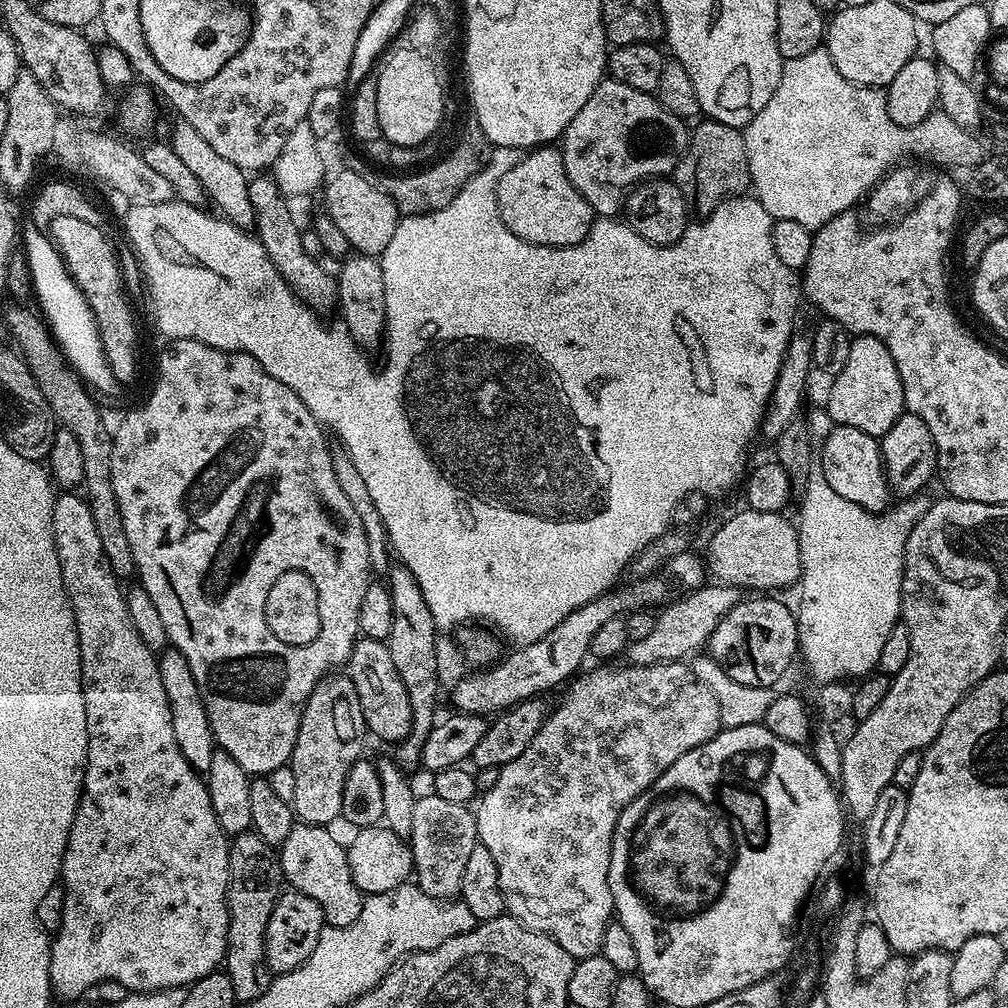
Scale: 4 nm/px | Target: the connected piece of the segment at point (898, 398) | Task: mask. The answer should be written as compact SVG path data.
M857 336L852 340L846 366L837 376L831 377L830 384L832 389L828 392L826 411L833 425L854 426L854 430L862 430L862 434L879 438L906 410L898 366L894 366L890 350L886 350L876 336Z

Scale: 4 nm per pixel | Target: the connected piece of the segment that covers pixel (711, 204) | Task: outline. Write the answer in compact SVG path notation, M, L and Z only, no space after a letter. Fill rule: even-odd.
M704 118L700 122L697 128L691 129L688 149L678 162L674 182L682 190L689 209L697 217L703 218L728 197L745 195L752 187L752 175L743 131L734 126L726 126L717 120Z

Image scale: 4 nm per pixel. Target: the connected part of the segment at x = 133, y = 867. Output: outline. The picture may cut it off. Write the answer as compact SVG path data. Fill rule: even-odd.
M60 494L55 497L56 505L52 511L52 525L54 526L54 542L58 550L58 562L62 566L62 578L66 586L66 594L68 600L72 604L74 610L74 618L76 619L76 629L78 630L78 642L80 643L80 669L82 670L82 690L86 698L86 730L88 731L88 763L84 766L84 792L80 795L80 805L74 814L74 822L70 826L70 834L68 835L68 845L66 846L66 854L64 861L60 867L60 880L64 890L64 913L62 914L62 926L54 934L52 940L52 953L50 954L50 976L52 978L52 991L57 997L65 996L68 1002L75 1001L77 998L83 997L85 994L91 993L94 985L98 982L106 982L113 980L114 982L122 982L122 986L128 988L129 993L138 992L156 992L165 988L183 989L185 986L191 986L196 980L206 978L206 974L217 971L223 965L224 955L228 949L228 845L229 837L224 835L222 826L218 826L218 818L214 814L214 806L210 802L210 794L208 793L208 785L205 777L201 773L196 772L190 766L190 762L186 762L186 758L182 756L182 750L178 750L178 738L174 738L174 726L170 722L170 702L166 702L166 690L162 687L162 674L160 673L160 661L157 653L147 648L146 643L138 636L138 631L131 622L130 612L127 609L127 598L125 589L120 589L121 581L114 574L114 570L110 570L110 562L106 558L106 550L102 550L102 542L98 539L98 530L94 527L94 514L90 514L90 506L87 499L80 494Z

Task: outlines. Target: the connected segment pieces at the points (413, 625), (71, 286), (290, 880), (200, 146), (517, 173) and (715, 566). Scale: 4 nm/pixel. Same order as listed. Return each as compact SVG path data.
M389 567L386 573L386 585L394 602L394 623L386 643L390 650L390 659L398 669L398 678L402 678L402 686L406 686L412 715L409 734L395 745L394 759L400 768L410 770L420 764L422 746L430 730L438 723L438 715L436 716L436 695L440 692L440 660L436 657L438 629L434 616L430 614L430 606L426 606L426 598L422 598L422 590L408 568Z
M31 220L25 224L25 228L24 225L22 228L22 248L31 271L33 293L37 304L39 302L43 310L41 313L45 321L50 325L53 337L63 350L64 356L70 361L72 368L91 389L96 388L100 393L108 396L116 395L121 392L122 386L117 382L110 364L106 361L93 311L72 280L60 252L57 251L49 235Z
M293 823L290 834L286 834L286 842L278 849L280 868L291 891L301 892L318 902L327 927L350 926L362 910L364 896L350 874L345 845L339 844L328 832L331 831L319 824Z
M177 119L175 123L176 125L172 128L172 137L170 137L174 154L178 154L178 158L182 158L182 163L191 170L194 178L198 178L202 182L205 194L213 205L216 203L215 211L223 219L239 228L251 229L255 225L256 219L254 218L254 206L250 206L249 173L234 166L234 162L222 158L222 154L214 151L210 142L206 142L206 138L202 138L202 134L198 134L198 130L194 130L194 126L190 126L190 122Z
M556 146L531 149L514 170L506 170L498 185L498 199L504 225L515 236L531 244L565 248L582 242L592 229L592 207L570 182L560 149Z
M736 512L708 540L706 568L713 581L732 588L753 588L756 594L772 594L775 588L788 588L801 577L797 525L779 512Z

